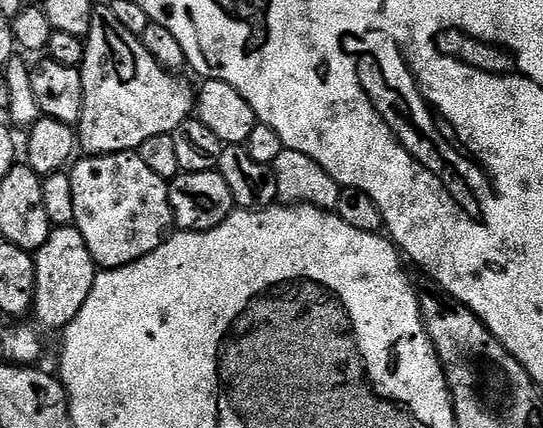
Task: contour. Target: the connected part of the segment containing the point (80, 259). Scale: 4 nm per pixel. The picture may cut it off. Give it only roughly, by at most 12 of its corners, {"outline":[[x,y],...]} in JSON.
{"outline":[[73,225],[36,250],[32,316],[64,331],[99,267]]}

